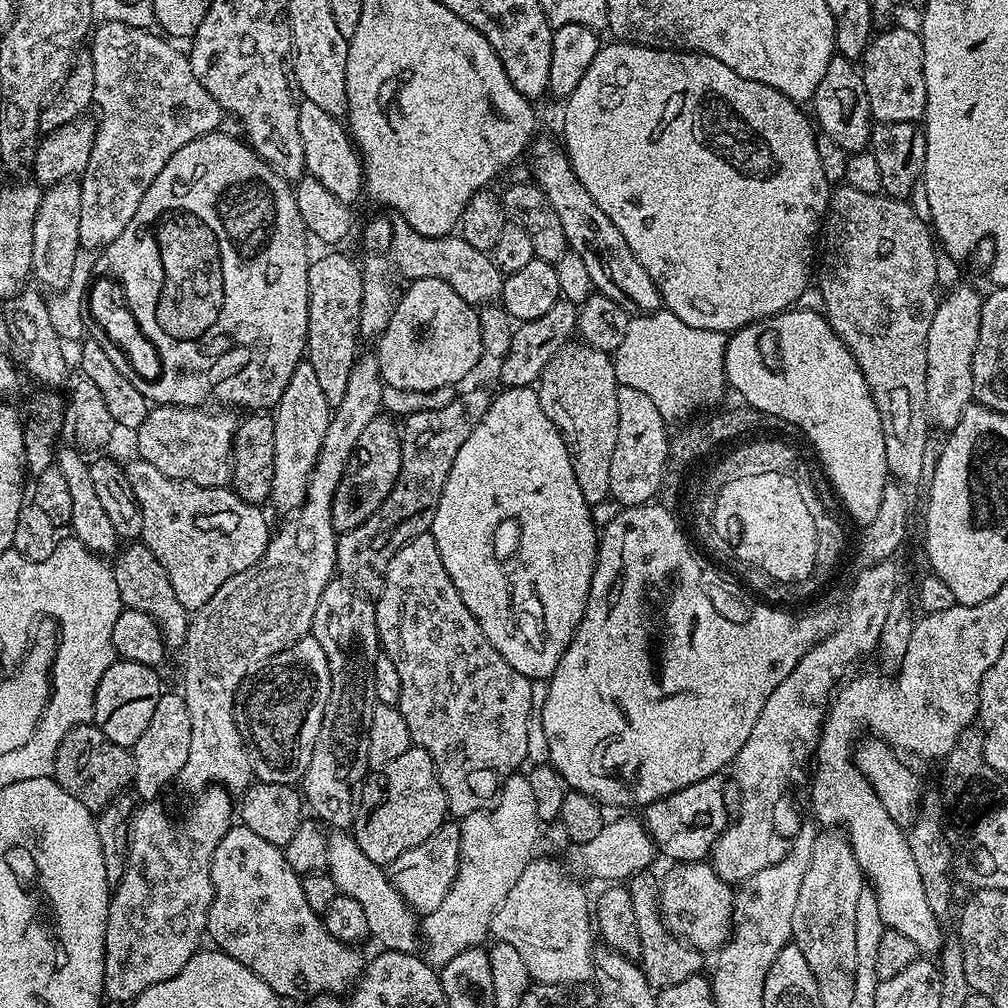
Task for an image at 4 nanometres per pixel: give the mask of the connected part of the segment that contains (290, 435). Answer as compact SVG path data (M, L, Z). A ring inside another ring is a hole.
M306 362L299 364L290 376L290 386L282 390L282 398L274 409L274 486L270 504L284 512L283 514L295 513L306 498L308 479L314 470L314 462L318 462L318 452L322 450L322 440L326 438L326 426L330 426L333 411L322 394L318 374L314 374L314 366Z

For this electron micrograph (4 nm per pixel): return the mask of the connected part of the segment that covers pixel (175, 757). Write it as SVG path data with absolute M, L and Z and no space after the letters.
M165 691L158 698L158 706L154 706L154 714L150 718L150 726L142 733L142 738L130 750L134 762L132 784L141 801L152 802L171 780L175 781L180 771L190 758L190 710L186 710L186 702L179 691Z

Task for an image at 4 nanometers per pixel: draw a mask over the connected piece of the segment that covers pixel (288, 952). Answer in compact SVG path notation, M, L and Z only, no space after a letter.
M237 823L228 831L226 838L222 838L222 842L218 842L218 846L214 850L214 858L212 859L212 905L210 906L210 914L208 915L208 931L207 935L212 936L212 940L219 951L224 952L230 958L234 958L238 962L242 962L242 966L246 966L258 978L262 978L262 982L266 982L266 986L270 986L270 990L274 990L276 995L281 998L289 996L292 1000L303 1001L305 998L319 996L321 994L344 994L355 985L360 978L360 973L365 967L365 957L360 957L355 947L350 944L338 942L338 938L334 938L334 934L330 934L330 930L326 930L321 913L310 910L310 905L306 902L306 894L302 894L302 878L294 870L290 870L290 862L286 862L284 850L278 846L274 846L270 842L264 841L260 835L254 834L254 830L250 830L245 824Z

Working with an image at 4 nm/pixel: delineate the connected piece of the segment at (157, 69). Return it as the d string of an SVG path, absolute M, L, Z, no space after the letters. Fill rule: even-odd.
M112 21L101 23L96 28L91 33L91 42L90 51L94 62L94 98L92 102L95 111L100 111L101 122L99 120L99 123L95 125L96 137L94 138L94 146L90 150L90 162L86 166L84 175L78 180L82 194L82 214L78 218L78 238L81 249L96 248L95 250L103 250L114 242L114 238L118 238L118 234L122 234L122 230L126 230L126 226L130 226L130 218L134 218L135 212L138 211L138 202L142 202L142 194L146 194L146 190L150 190L150 186L154 182L154 178L158 178L162 166L166 166L166 162L170 162L170 158L174 154L178 154L178 150L182 150L182 146L186 146L203 136L209 136L211 132L217 131L221 127L222 109L218 106L218 102L214 102L214 98L210 94L206 94L206 86L202 86L198 82L198 78L194 78L194 70L190 66L187 55L183 51L180 53L172 45L175 43L169 42L163 35L147 28L135 28L124 25L122 22Z

